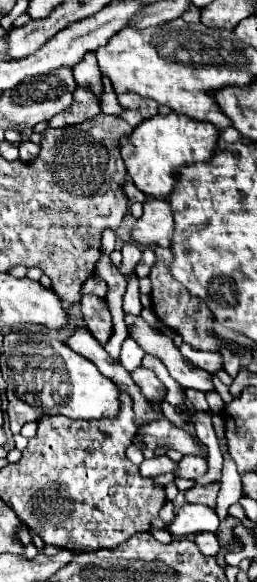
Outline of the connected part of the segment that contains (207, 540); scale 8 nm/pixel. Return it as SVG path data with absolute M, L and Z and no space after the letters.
M199 533L195 537L195 543L203 555L217 555L219 551L219 541L215 533Z

